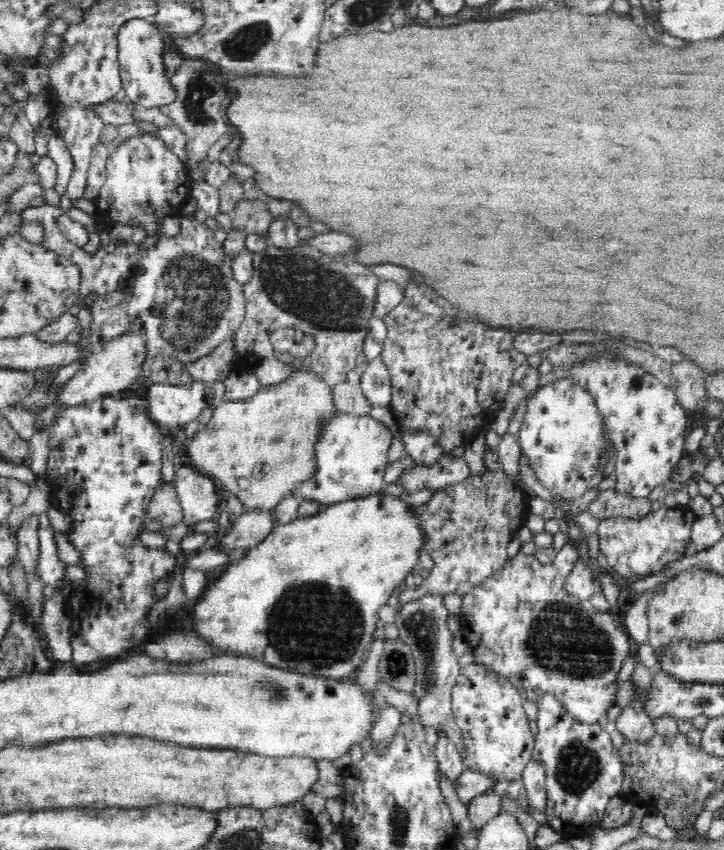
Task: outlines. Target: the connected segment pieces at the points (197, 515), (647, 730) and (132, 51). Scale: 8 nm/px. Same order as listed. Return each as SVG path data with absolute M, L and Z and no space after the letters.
M186 461L177 468L174 487L182 507L182 520L186 526L212 520L218 515L218 484L195 471Z
M647 690L634 697L629 705L624 707L616 718L616 730L630 741L644 743L648 738L656 735L655 723L652 723L650 716L644 714L644 697Z
M133 17L126 20L118 28L117 60L119 61L120 81L127 94L127 100L150 109L160 104L170 104L176 98L176 91L172 89L169 76L164 75L163 55L167 48L162 40L160 30L143 18Z

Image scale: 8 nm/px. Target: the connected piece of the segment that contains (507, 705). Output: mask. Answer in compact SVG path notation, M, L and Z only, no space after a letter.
M476 663L457 667L455 679L456 684L451 690L451 705L456 725L462 733L462 750L459 752L464 768L484 773L502 784L521 780L524 767L533 756L535 736L530 731L530 722L522 707L523 698L518 688L486 665Z

